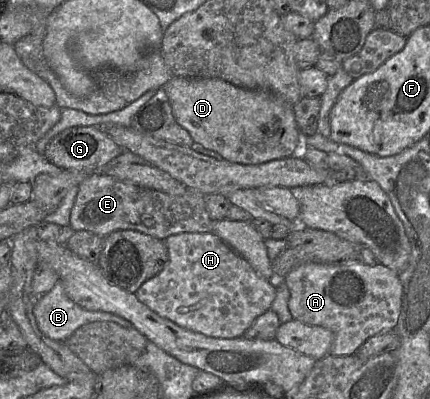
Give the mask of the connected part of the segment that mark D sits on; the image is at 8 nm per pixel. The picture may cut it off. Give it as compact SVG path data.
M171 77L163 88L169 98L176 122L189 132L195 143L219 153L227 161L257 165L290 158L293 157L294 151L302 142L293 106L269 91L245 89L217 78L184 77Z

